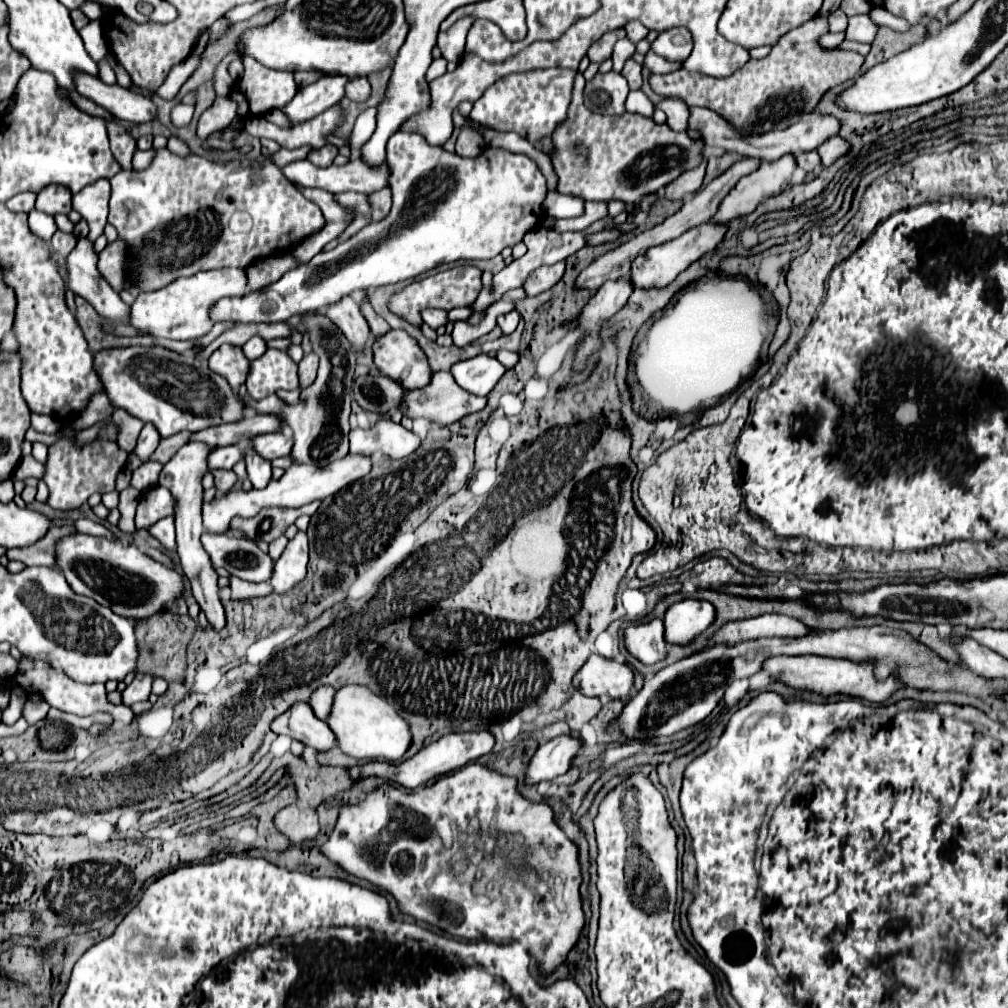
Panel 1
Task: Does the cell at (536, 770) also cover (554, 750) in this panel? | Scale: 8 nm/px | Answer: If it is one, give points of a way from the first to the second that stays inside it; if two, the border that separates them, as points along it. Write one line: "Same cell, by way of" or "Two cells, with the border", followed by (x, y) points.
Same cell, by way of (549, 762)

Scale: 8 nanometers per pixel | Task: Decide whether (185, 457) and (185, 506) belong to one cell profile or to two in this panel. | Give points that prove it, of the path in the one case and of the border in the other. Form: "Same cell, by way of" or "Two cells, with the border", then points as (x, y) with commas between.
Same cell, by way of (189, 482)

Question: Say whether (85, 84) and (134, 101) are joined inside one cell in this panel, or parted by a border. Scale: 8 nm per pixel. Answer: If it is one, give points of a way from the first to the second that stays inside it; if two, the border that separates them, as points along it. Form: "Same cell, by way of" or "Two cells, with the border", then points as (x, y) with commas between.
Same cell, by way of (107, 98)

